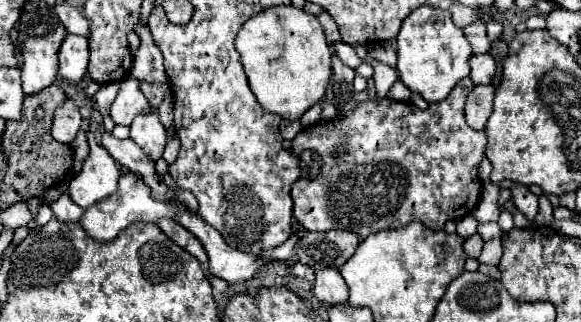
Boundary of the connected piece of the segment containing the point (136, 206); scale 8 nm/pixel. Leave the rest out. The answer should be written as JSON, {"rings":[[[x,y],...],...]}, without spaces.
{"rings":[[[127,172],[119,178],[119,188],[115,192],[115,196],[109,196],[107,200],[93,204],[91,208],[85,210],[85,214],[81,216],[81,226],[85,228],[85,232],[95,238],[95,240],[103,240],[109,242],[113,240],[121,230],[129,228],[135,222],[143,222],[143,224],[157,224],[161,218],[169,218],[169,220],[177,220],[183,212],[187,210],[185,204],[179,204],[175,200],[155,200],[151,196],[151,188],[147,188],[147,184],[143,182],[141,176],[135,176],[133,172]]]}

